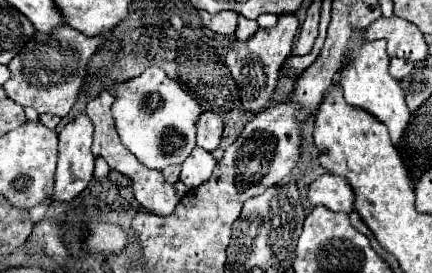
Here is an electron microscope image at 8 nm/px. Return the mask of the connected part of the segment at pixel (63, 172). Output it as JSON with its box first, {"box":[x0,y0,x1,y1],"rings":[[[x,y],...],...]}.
{"box":[29,112,94,223],"rings":[[[82,112],[80,116],[76,116],[76,120],[72,120],[70,124],[64,126],[64,130],[58,134],[58,138],[60,138],[60,146],[58,146],[60,152],[58,152],[58,168],[56,168],[56,176],[54,176],[54,192],[43,204],[29,210],[34,223],[42,220],[51,202],[54,200],[58,200],[58,202],[74,200],[92,180],[94,156],[90,152],[90,146],[92,146],[92,122],[90,122],[90,118]]]}

